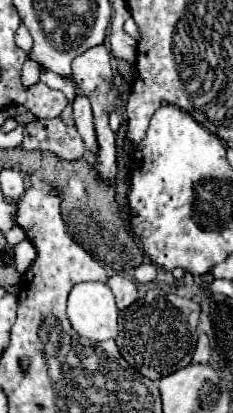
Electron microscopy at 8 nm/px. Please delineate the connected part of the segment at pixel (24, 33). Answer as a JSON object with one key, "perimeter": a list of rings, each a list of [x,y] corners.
{"perimeter":[[[20,25],[16,31],[16,45],[26,53],[30,53],[30,49],[32,49],[32,37],[24,25]]]}

